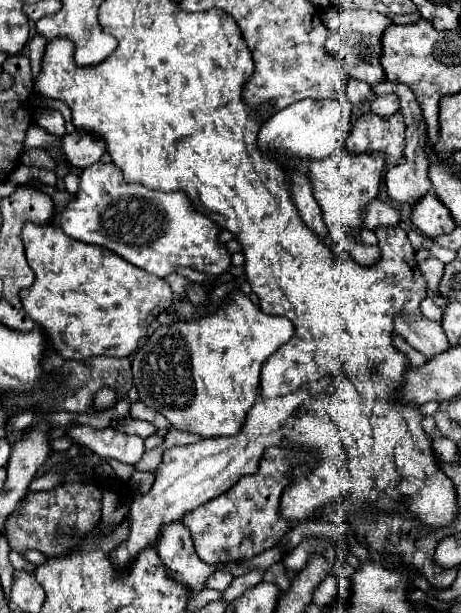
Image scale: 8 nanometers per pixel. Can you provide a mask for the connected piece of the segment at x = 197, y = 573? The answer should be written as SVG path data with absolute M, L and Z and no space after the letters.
M179 521L163 525L155 545L157 545L159 557L167 565L169 573L179 583L187 585L189 589L201 591L205 587L207 577L215 569L219 569L219 567L211 567L211 565L199 561L199 557L193 549L193 541L187 533L187 527Z

